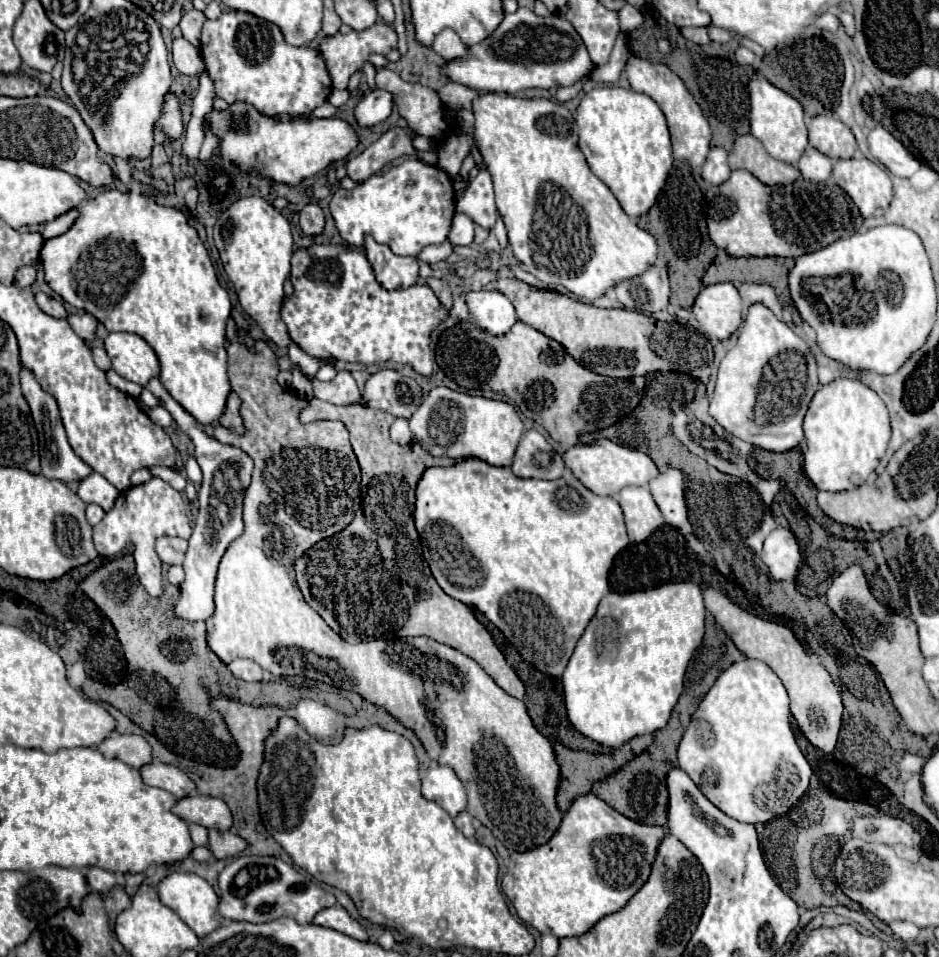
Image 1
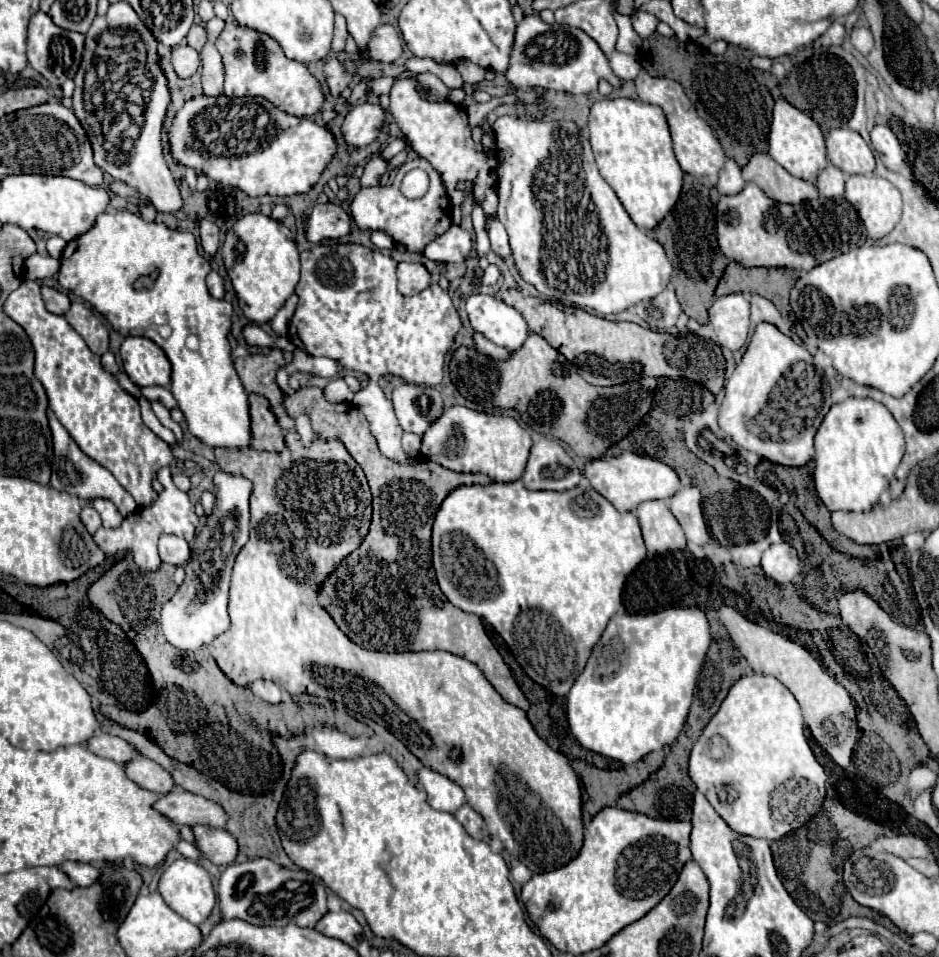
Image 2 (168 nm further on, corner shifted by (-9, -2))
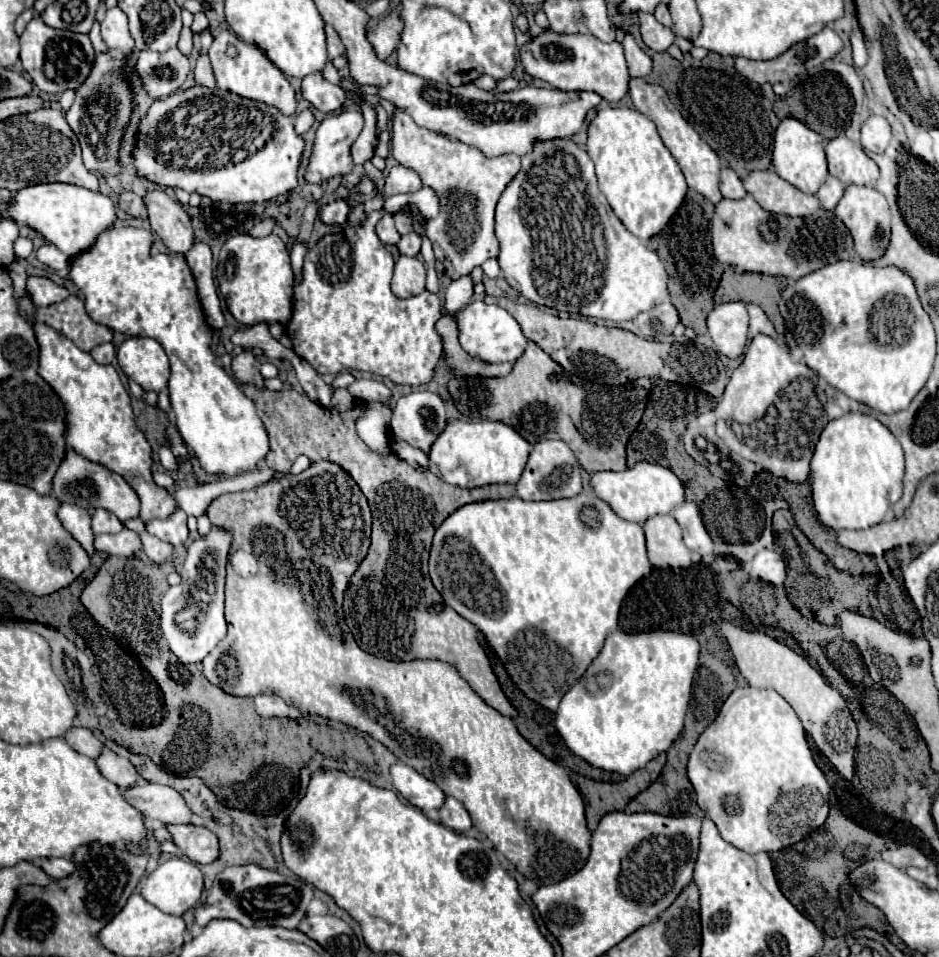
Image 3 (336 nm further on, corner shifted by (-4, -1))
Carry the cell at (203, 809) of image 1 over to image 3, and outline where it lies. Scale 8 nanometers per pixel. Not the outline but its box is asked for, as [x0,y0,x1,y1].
[123,783,191,833]

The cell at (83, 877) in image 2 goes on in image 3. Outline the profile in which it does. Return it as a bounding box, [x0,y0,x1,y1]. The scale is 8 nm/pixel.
[35,859,75,879]

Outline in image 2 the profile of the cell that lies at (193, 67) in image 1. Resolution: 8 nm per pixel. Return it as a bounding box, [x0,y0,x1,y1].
[172,44,200,78]

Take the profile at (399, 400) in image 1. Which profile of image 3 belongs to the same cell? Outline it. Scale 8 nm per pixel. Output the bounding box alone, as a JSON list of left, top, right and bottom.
[393,391,445,453]

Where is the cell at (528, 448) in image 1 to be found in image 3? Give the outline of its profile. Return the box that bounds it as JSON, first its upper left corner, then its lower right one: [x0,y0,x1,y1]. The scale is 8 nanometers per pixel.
[517,439,581,501]

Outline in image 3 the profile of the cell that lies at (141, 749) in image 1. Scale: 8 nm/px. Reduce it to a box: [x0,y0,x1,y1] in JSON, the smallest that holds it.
[65,727,103,759]

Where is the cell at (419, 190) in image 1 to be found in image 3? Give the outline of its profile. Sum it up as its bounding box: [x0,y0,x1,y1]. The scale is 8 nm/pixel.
[383,165,421,197]

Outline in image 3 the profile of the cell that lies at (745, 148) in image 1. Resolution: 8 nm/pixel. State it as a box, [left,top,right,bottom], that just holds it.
[743,169,821,217]

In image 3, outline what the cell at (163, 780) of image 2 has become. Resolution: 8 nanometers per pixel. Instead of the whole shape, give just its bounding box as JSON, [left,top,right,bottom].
[95,749,143,789]

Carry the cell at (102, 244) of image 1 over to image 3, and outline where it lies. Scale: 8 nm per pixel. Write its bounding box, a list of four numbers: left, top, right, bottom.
[69,227,269,477]

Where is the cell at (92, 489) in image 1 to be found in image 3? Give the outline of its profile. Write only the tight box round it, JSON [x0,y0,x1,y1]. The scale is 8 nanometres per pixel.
[93,509,123,535]

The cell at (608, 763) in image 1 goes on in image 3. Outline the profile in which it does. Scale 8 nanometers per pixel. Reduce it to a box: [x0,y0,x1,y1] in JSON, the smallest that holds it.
[571,753,665,831]

